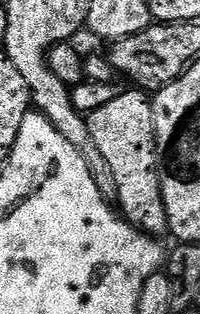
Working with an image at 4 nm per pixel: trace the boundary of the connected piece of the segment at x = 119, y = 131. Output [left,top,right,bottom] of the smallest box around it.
[88,90,169,238]

